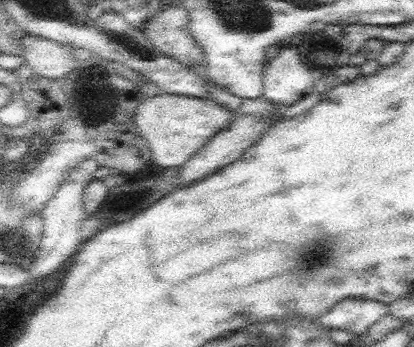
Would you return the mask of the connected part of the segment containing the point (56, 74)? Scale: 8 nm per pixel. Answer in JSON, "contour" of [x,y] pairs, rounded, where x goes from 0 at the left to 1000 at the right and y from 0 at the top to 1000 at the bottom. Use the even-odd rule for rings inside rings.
{"contour":[[[60,98],[56,110],[56,167],[60,184],[89,213],[109,225],[157,225],[171,213],[196,179],[176,167],[176,138],[128,121],[118,110],[94,110],[80,98]]]}

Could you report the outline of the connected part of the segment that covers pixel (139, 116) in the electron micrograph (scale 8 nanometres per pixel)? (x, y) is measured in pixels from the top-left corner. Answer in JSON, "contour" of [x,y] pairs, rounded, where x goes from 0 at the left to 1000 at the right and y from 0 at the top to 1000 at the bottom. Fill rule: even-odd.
{"contour":[[[350,271],[345,300],[326,311],[321,334],[336,392],[365,427],[365,467],[389,484],[442,478],[457,467],[519,386],[563,357],[563,323],[510,282],[461,282],[442,271]]]}

